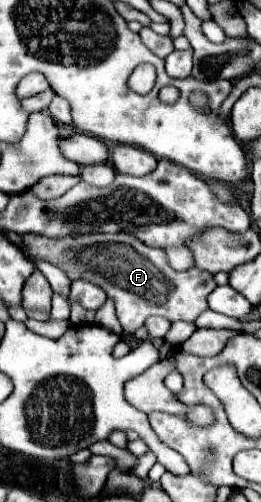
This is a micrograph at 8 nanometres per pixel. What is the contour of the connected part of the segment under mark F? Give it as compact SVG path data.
M23 234L31 258L41 258L61 268L69 280L89 280L105 290L119 308L123 330L135 332L149 316L163 316L169 322L195 322L207 310L207 296L215 290L215 278L199 268L177 272L169 266L165 250L139 242L133 234L75 234L75 238L43 238Z

